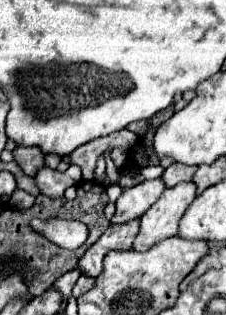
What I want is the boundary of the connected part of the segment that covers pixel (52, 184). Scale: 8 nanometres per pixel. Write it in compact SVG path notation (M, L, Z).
M72 164L66 172L58 172L58 170L43 167L34 180L36 180L42 194L52 192L52 194L46 194L46 196L58 198L58 196L64 194L66 188L76 186L80 182L80 178L82 178L80 168L76 164Z

